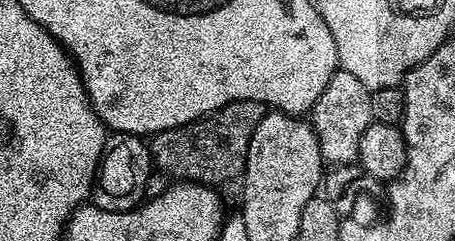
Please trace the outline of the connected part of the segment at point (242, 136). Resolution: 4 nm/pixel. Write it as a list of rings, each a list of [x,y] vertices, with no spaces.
[[[233,101],[192,123],[153,134],[148,141],[153,168],[157,172],[159,169],[160,172],[167,173],[170,179],[177,179],[179,182],[193,181],[196,185],[223,187],[222,185],[228,184],[229,181],[237,182],[246,171],[248,143],[252,139],[252,131],[256,131],[260,123],[263,112],[264,107],[258,101]]]

